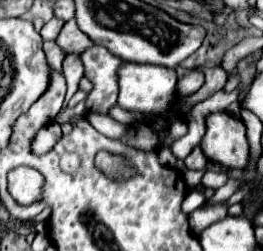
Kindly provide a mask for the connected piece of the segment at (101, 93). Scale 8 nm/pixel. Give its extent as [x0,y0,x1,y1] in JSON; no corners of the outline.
[80,44,122,114]

